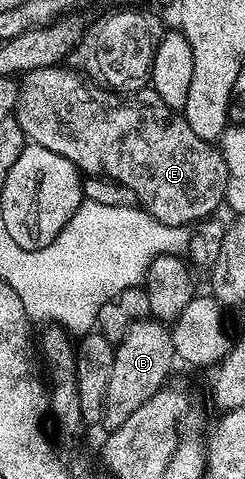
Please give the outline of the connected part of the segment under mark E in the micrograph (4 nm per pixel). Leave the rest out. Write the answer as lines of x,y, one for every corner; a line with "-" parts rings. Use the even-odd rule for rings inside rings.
69,66
41,68
40,70
27,72
21,77
20,87
18,89
16,116
29,143
39,144
48,150
52,150
56,154
60,154
64,158
68,158
68,162
75,164
75,166
78,167
78,171
87,177
106,177
128,187
128,189
132,190
133,194
135,194
137,207
165,225
189,227
203,219
209,219
212,215
216,214
215,211
219,206
225,203
229,171
225,159
222,156
221,149
216,147
211,141
197,137
192,131
192,126
189,126
186,117
179,111
170,108
168,104
164,102
164,98
160,98
160,94
154,92
153,87
147,86
133,94
122,95
110,91
109,88
102,87
101,84
91,82
87,77
83,76
81,72
76,72

